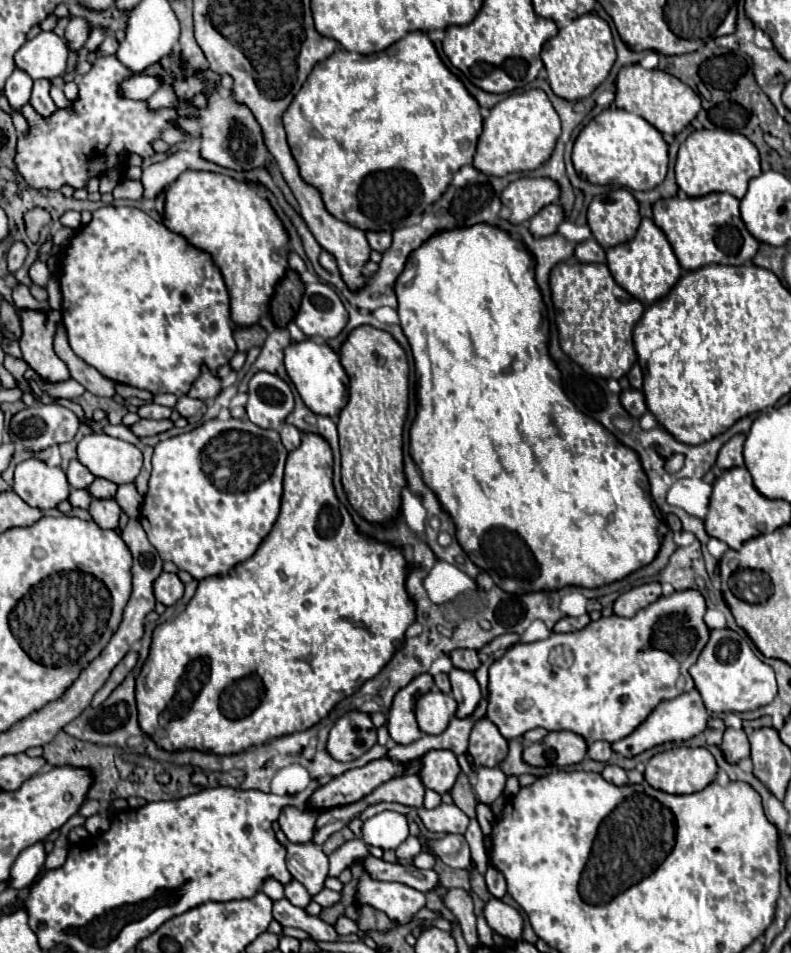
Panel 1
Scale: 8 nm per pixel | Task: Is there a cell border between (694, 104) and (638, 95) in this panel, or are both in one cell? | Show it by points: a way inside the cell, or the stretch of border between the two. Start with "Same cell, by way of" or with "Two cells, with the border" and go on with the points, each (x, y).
Same cell, by way of (640, 101)

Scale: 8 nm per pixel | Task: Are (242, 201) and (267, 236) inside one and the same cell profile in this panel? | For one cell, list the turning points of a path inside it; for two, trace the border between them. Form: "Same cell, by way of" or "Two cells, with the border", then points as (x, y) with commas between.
Same cell, by way of (260, 235)

